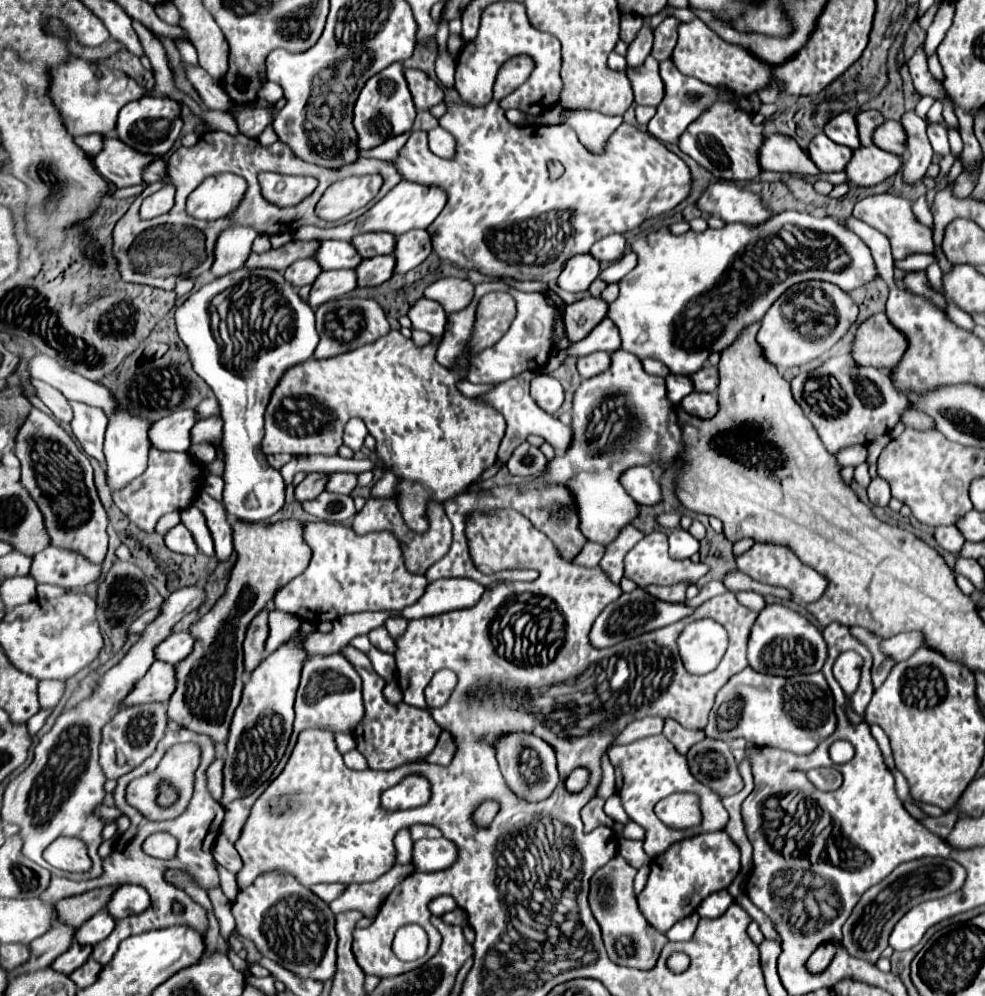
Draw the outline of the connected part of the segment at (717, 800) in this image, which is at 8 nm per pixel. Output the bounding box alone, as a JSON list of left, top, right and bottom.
[692,781,728,835]

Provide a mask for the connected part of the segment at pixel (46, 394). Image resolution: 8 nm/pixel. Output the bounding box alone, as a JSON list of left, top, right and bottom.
[30,379,72,423]

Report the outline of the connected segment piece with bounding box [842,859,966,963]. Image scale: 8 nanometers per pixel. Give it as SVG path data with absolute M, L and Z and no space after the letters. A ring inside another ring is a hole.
M920 859L920 861L898 865L886 879L882 879L882 883L870 887L852 909L850 917L842 927L844 949L852 957L866 959L868 963L876 963L880 953L888 947L888 937L894 925L900 921L900 917L904 917L914 905L926 899L944 897L958 891L964 879L966 879L964 867L946 859Z

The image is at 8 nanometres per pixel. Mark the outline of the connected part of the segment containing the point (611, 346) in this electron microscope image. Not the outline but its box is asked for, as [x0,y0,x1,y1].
[545,319,620,373]

